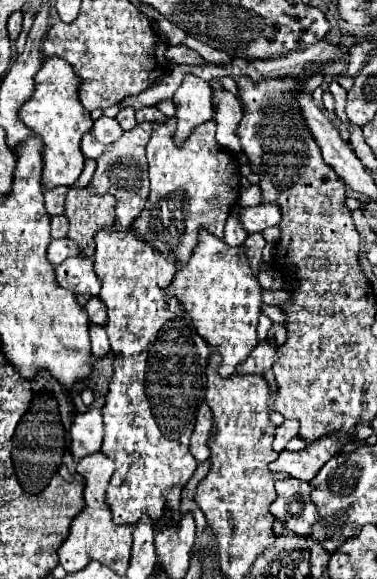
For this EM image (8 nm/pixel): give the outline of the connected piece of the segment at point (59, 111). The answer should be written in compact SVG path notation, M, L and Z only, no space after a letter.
M51 57L45 61L45 65L35 75L33 95L19 109L21 121L29 129L33 129L33 133L39 135L43 141L41 183L47 191L53 187L59 187L59 185L65 185L65 187L73 185L79 179L83 165L85 165L85 157L81 153L79 143L81 143L81 137L91 129L93 119L91 119L89 111L83 109L77 91L79 91L79 77L75 75L73 67L67 61Z

